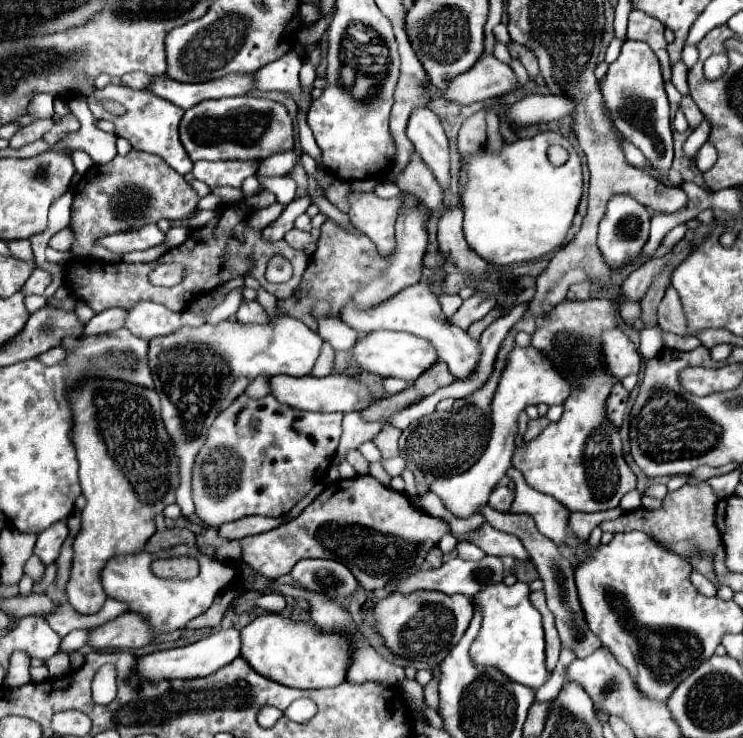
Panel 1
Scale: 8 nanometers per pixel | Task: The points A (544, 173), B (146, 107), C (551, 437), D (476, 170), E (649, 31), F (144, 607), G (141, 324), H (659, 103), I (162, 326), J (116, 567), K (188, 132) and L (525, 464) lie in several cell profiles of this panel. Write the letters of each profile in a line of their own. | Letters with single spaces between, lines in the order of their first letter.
A D
B
C L
E
F J
G I
H
K

